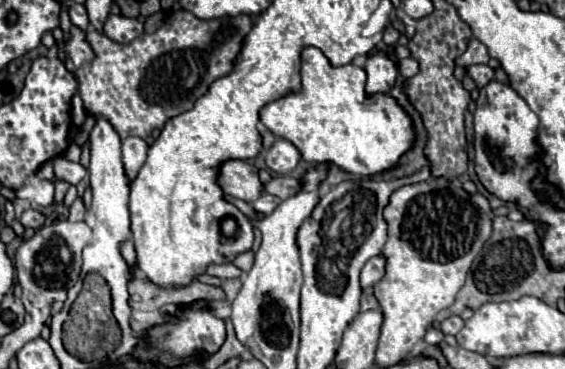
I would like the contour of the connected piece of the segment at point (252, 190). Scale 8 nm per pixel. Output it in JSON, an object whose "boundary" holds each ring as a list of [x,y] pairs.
{"boundary":[[[237,159],[221,165],[219,185],[227,195],[243,199],[247,203],[253,203],[257,197],[265,195],[265,183],[259,179],[259,169]]]}

